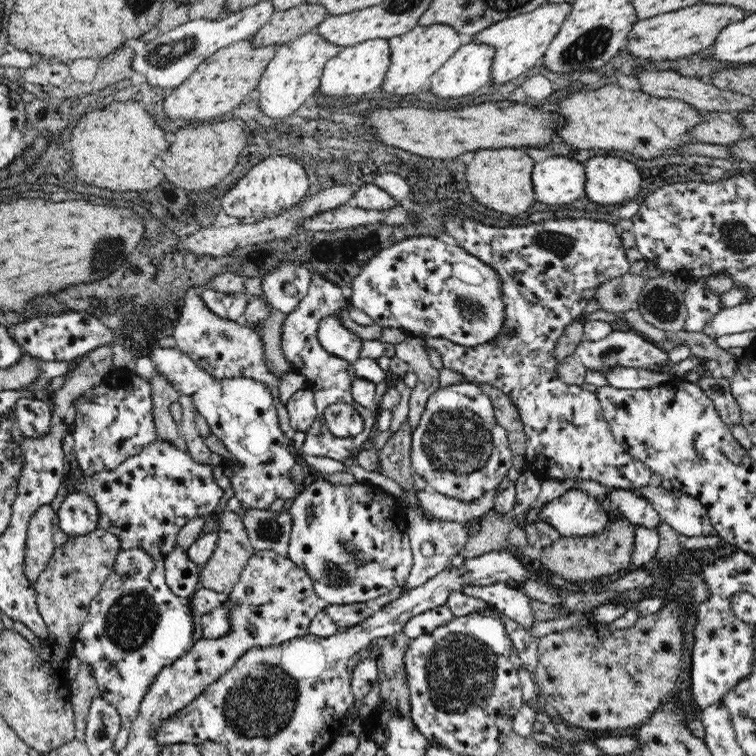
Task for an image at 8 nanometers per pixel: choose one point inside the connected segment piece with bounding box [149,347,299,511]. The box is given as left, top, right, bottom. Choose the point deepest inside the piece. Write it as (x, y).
(241, 412)

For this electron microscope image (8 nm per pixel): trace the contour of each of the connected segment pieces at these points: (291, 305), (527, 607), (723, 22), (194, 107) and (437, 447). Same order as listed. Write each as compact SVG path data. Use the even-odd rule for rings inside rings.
M288 262L262 280L263 290L274 309L290 314L306 296L311 278L306 268Z
M502 582L488 586L462 586L461 591L488 605L494 605L504 616L512 618L526 629L532 628L537 622L531 598L524 593L521 584Z
M702 4L679 8L678 10L657 14L648 19L637 20L632 25L632 30L628 32L628 42L625 44L625 50L628 55L632 55L636 60L646 60L649 64L652 62L684 61L691 55L708 49L712 43L716 42L718 34L722 28L728 24L734 24L738 20L744 20L746 12L731 5L720 4Z
M251 40L218 50L199 64L183 84L165 93L161 102L163 115L170 120L191 120L196 123L229 117L242 99L258 86L258 79L274 58L276 50L274 46L254 48Z
M466 381L439 388L428 398L418 428L412 432L410 460L412 467L426 480L431 491L472 503L480 499L487 490L500 485L513 466L513 454L507 432L497 423L493 410L493 404L484 391L478 385Z

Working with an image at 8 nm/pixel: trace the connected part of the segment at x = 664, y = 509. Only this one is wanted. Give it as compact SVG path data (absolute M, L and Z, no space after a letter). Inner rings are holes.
M652 482L630 489L644 498L660 514L664 522L684 536L714 533L706 506L689 494L676 489L664 489Z

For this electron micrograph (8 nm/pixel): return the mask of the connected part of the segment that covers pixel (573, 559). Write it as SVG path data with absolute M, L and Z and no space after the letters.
M624 519L609 525L609 528L598 537L560 537L548 547L544 547L540 559L535 564L542 564L568 582L589 583L609 579L629 571L635 533L636 526Z

